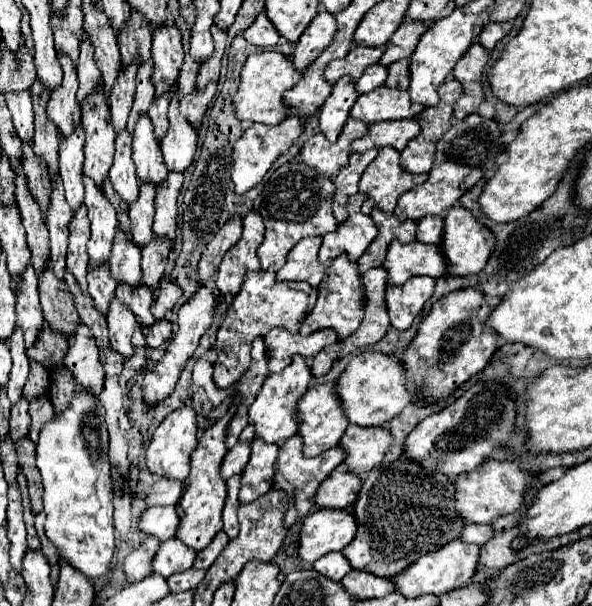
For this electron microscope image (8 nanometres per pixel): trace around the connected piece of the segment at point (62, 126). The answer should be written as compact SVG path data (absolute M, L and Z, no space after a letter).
M58 53L58 59L64 75L60 87L54 89L54 93L50 95L48 117L54 121L60 133L70 133L70 129L74 129L74 125L80 121L80 105L76 101L76 89L78 89L78 81L74 73L76 65L64 53Z

